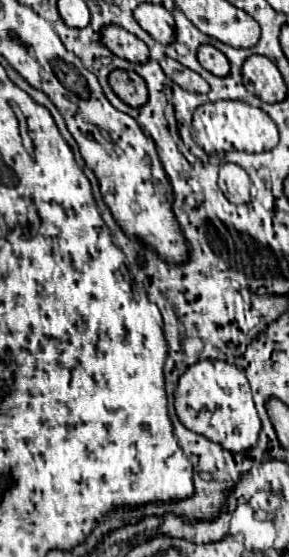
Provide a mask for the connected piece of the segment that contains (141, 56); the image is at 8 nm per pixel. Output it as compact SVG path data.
M107 25L101 29L101 43L115 53L117 57L123 57L131 63L145 63L149 59L147 45L131 35L129 31L121 29L119 25Z

